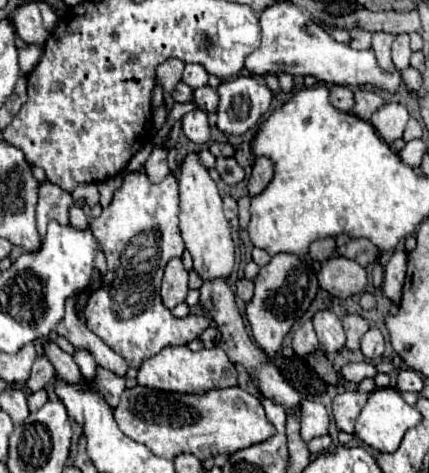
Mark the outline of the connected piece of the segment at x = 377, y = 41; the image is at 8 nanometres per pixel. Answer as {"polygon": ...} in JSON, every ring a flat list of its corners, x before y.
{"polygon":[[376,32,372,34,372,50,376,54,376,60,378,60,378,66,384,70,384,72,394,72,394,64,390,60,390,46,394,42,394,36,392,34,386,34,386,32]]}

